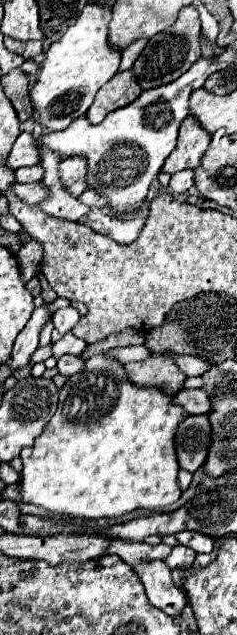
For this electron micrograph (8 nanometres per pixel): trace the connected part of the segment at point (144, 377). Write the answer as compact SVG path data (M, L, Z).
M154 355L140 363L124 365L128 381L134 381L136 387L158 387L168 395L174 395L182 389L186 375L176 367L170 357Z

